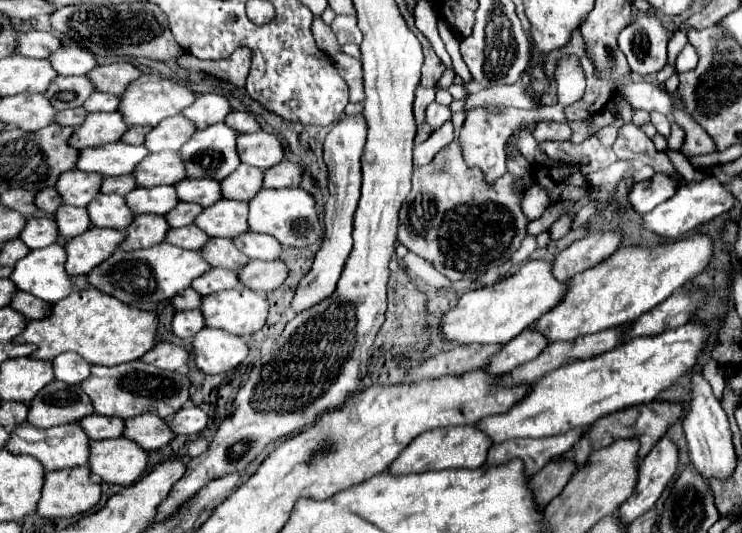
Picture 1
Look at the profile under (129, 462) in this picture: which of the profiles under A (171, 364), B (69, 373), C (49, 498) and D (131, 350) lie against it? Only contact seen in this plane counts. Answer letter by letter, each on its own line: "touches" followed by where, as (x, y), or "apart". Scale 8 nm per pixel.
A: apart
B: apart
C: touches (89, 472)
D: apart

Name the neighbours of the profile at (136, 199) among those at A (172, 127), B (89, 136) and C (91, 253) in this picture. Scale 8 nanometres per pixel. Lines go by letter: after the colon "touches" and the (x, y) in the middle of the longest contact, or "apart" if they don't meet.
A: apart
B: apart
C: apart

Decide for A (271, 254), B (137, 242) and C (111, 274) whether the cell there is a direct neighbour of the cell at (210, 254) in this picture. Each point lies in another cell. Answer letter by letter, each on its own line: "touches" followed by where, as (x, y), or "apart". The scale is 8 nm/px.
A: touches (238, 249)
B: apart
C: touches (204, 259)

